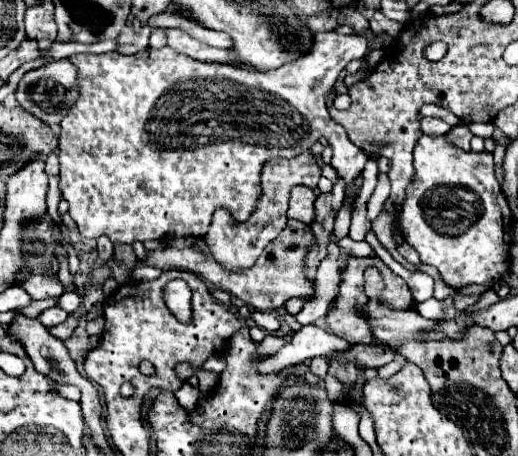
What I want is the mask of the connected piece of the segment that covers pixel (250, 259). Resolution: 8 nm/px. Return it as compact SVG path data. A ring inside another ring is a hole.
M303 152L295 158L273 158L263 166L261 174L261 194L259 194L259 206L255 208L255 214L251 214L245 222L237 222L229 210L215 210L211 228L205 236L207 246L211 248L215 260L223 264L227 270L245 270L255 264L263 248L283 230L287 224L287 204L289 204L289 190L297 184L313 186L317 188L317 180L321 176L321 168L313 160L311 152Z

